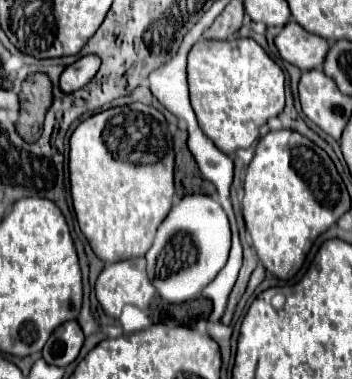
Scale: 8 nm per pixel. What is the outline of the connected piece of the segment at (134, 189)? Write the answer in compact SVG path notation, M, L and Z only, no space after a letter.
M143 103L101 111L73 131L69 147L73 207L95 255L103 263L145 255L175 193L175 153L163 113Z

